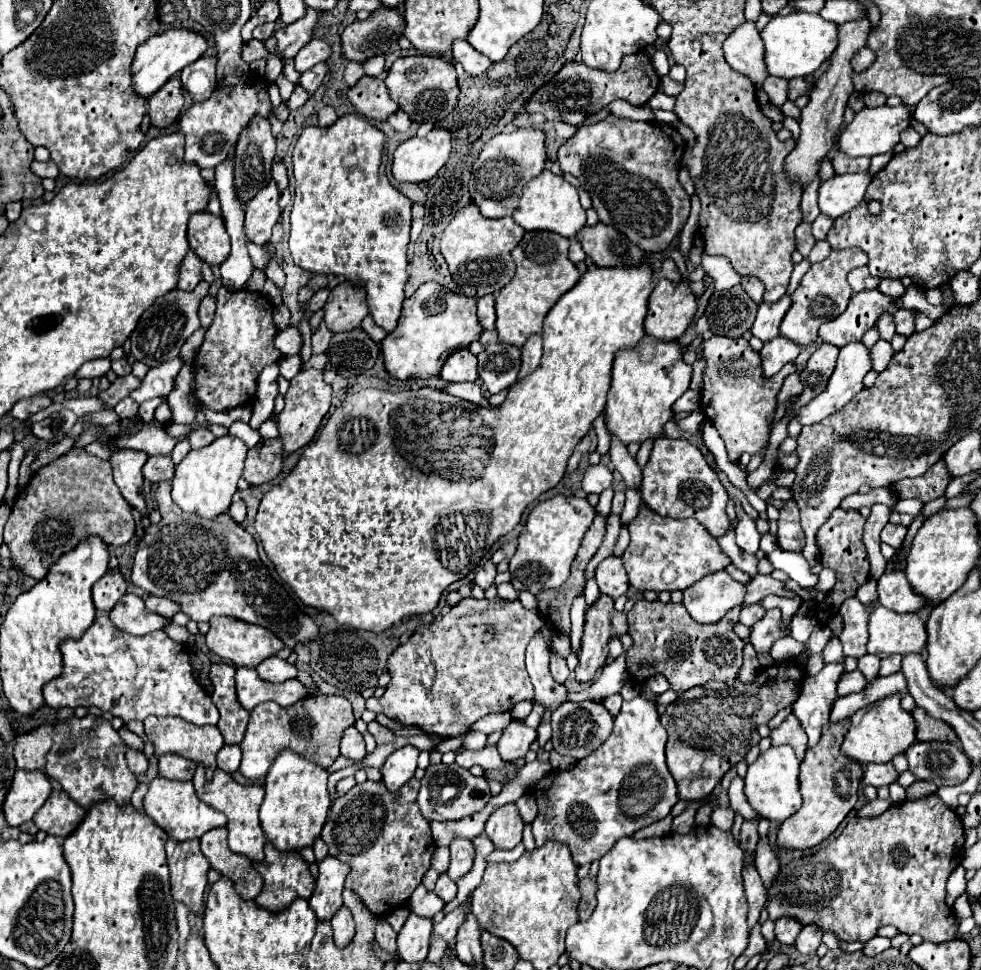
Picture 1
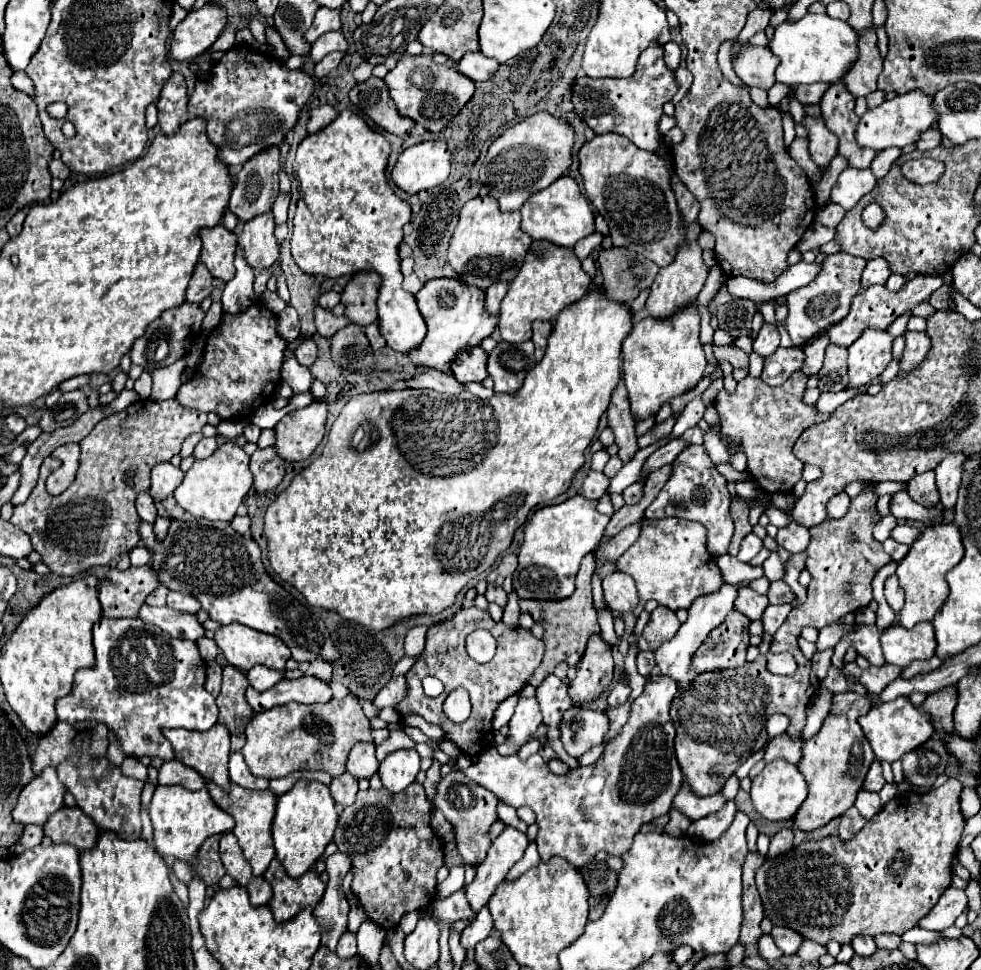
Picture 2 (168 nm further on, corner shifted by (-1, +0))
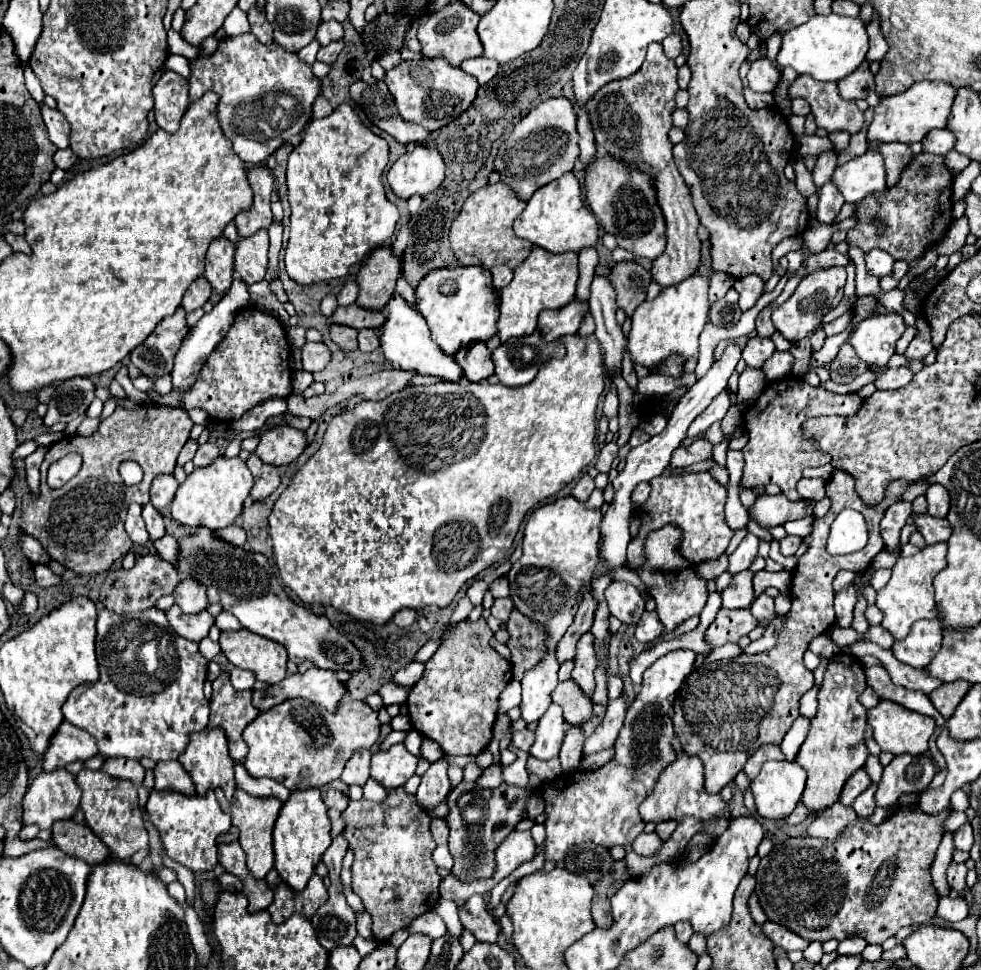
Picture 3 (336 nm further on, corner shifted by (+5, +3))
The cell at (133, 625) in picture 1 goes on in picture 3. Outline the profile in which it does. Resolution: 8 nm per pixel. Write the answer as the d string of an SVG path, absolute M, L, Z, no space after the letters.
M171 606L167 612L165 612L171 628L181 636L181 638L187 638L191 642L199 642L203 640L207 634L209 634L209 628L213 626L215 618L209 616L205 610L203 612L197 612L197 614L185 614L181 612L179 606Z

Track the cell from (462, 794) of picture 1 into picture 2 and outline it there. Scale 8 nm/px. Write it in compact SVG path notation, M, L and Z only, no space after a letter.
M453 771L453 773L449 773L449 777L443 777L437 787L435 809L441 809L443 815L447 817L447 821L453 825L453 831L457 837L457 851L459 851L463 863L469 867L477 867L485 861L485 855L491 847L489 829L495 821L499 821L497 805L499 805L499 799L491 791L487 791L481 785L467 779L461 771Z

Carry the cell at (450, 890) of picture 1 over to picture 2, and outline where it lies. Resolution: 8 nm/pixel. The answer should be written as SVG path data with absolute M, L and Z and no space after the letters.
M463 889L441 899L439 903L433 903L433 913L439 917L443 923L455 923L455 921L475 921L475 913L471 911Z

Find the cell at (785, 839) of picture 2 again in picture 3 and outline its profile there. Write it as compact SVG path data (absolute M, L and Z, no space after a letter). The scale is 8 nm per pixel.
M799 802L799 804L797 804L797 808L795 808L795 812L791 812L791 816L787 816L787 818L785 818L785 822L787 822L789 826L795 826L795 824L803 822L803 820L807 818L807 814L809 814L809 810Z

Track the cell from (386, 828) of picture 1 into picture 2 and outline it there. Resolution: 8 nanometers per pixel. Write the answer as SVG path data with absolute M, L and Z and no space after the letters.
M411 783L401 793L367 789L339 815L333 841L353 861L353 885L365 915L383 929L395 929L409 911L425 911L435 897L437 869L443 865L443 843L433 833L429 819L433 807L425 799L423 785Z

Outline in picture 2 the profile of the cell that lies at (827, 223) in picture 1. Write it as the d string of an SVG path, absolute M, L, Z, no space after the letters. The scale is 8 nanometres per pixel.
M829 203L829 205L823 207L821 211L817 211L817 217L815 217L815 219L817 219L821 225L825 225L825 227L837 227L837 225L841 223L843 215L845 215L845 209L841 209L841 205Z

